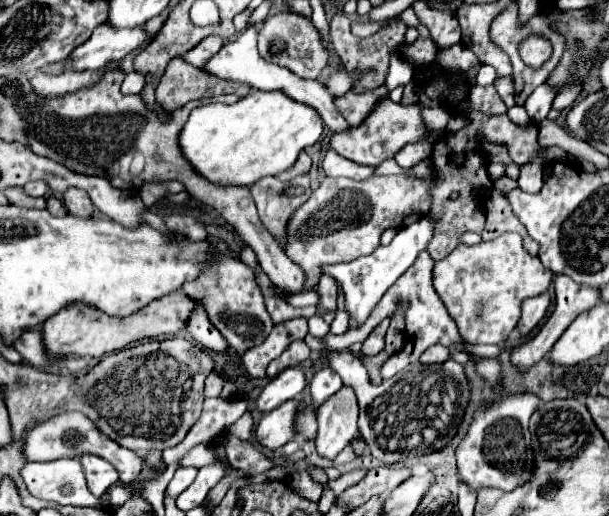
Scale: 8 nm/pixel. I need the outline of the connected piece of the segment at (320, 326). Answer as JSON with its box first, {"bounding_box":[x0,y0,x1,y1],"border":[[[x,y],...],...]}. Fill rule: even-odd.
{"bounding_box":[308,315,330,337],"border":[[[314,315],[308,320],[309,333],[316,337],[323,337],[330,331],[330,325],[327,324],[322,316]]]}

